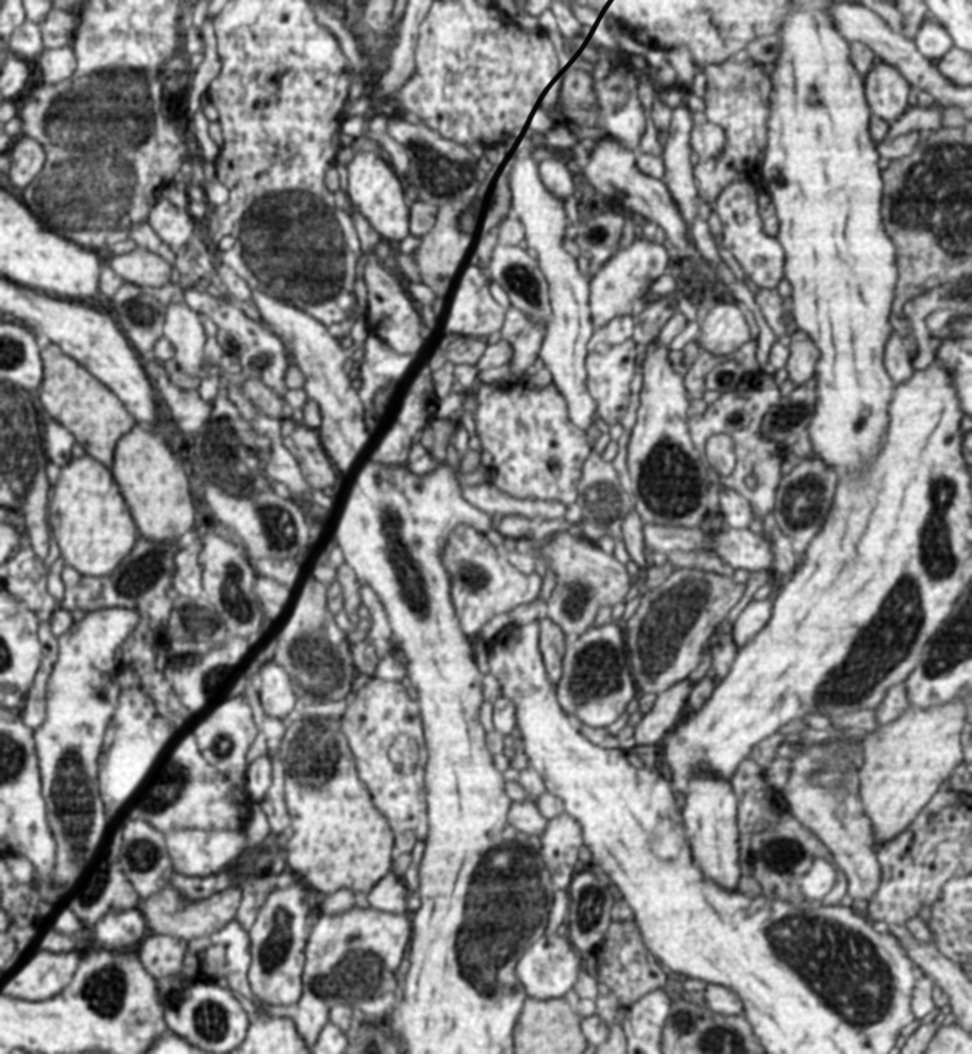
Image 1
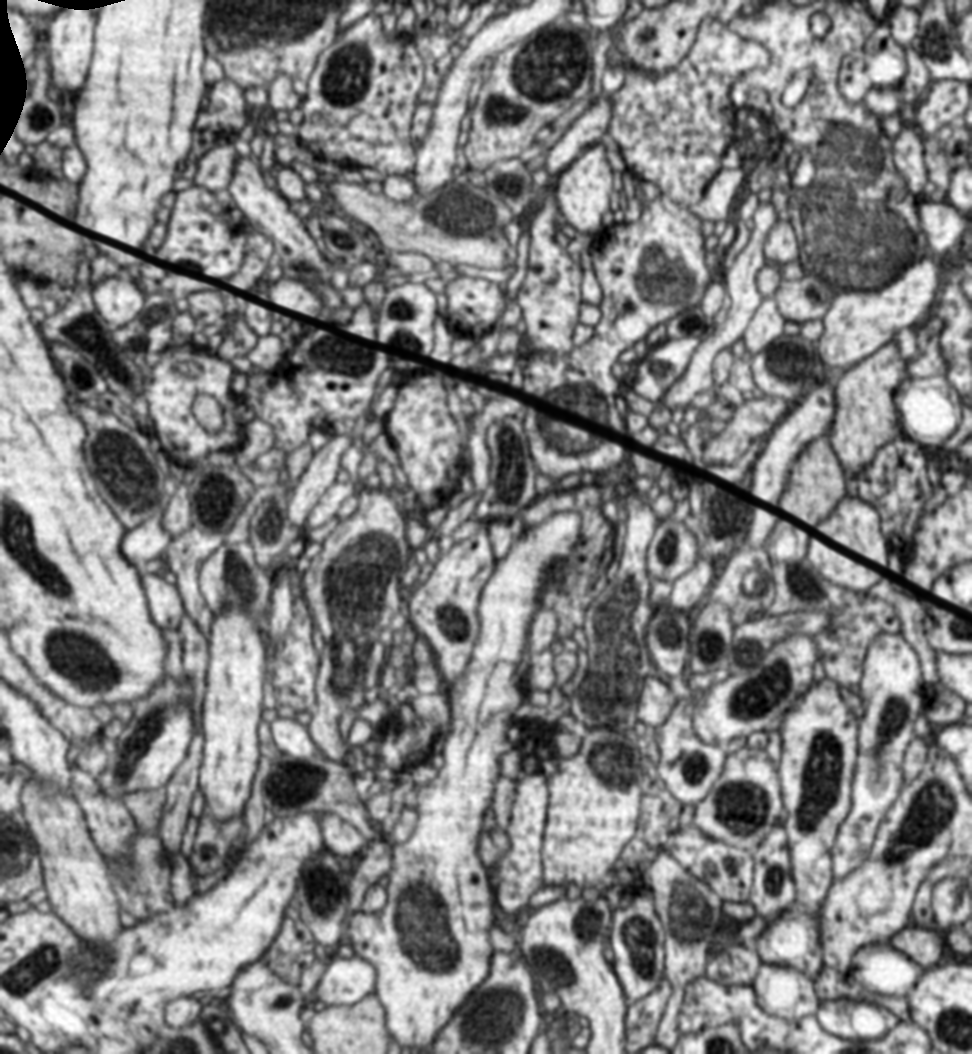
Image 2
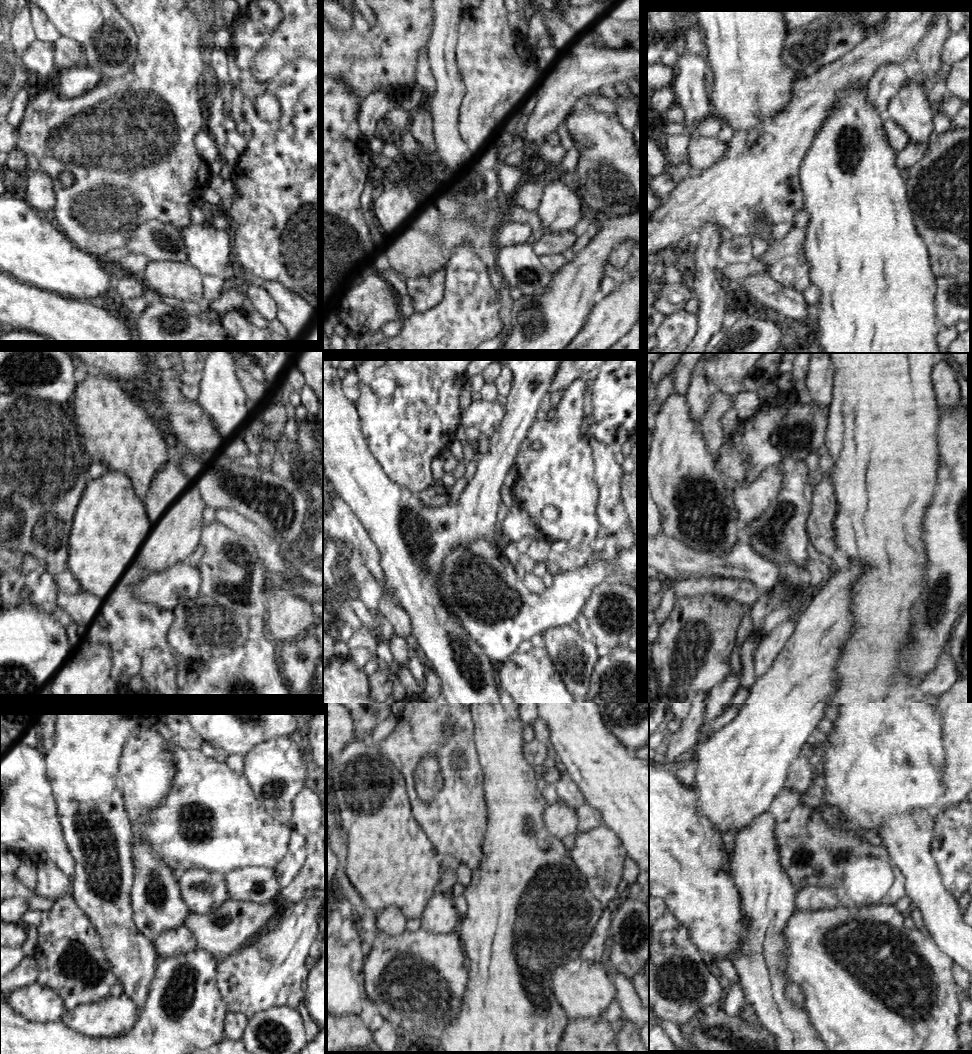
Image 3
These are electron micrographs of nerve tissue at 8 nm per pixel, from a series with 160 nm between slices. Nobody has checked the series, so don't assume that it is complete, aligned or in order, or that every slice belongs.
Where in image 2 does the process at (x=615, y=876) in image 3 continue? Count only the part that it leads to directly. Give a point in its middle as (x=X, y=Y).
(x=340, y=838)

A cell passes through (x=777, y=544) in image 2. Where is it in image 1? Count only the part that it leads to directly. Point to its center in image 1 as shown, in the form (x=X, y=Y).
(x=143, y=583)

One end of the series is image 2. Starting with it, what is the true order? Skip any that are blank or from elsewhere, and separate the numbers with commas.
2, 1, 3

